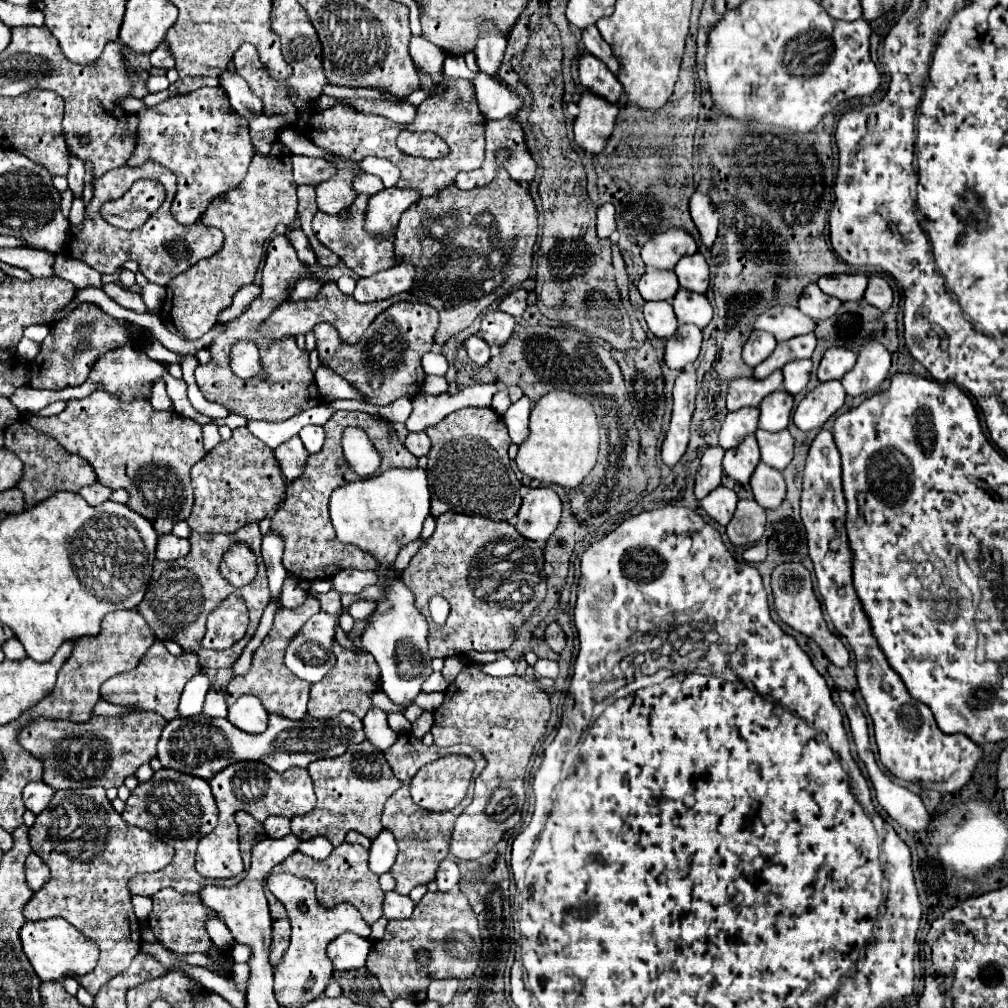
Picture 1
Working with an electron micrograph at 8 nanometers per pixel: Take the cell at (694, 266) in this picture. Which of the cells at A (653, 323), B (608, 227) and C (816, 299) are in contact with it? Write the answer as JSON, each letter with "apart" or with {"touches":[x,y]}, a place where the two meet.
{"A":"apart","B":"apart","C":"apart"}

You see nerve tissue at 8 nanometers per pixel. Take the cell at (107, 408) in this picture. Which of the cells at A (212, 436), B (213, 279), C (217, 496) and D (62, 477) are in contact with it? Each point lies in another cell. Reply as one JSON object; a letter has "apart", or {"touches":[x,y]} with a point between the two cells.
{"A":{"touches":[202,440]},"B":"apart","C":{"touches":[192,485]},"D":{"touches":[63,447]}}

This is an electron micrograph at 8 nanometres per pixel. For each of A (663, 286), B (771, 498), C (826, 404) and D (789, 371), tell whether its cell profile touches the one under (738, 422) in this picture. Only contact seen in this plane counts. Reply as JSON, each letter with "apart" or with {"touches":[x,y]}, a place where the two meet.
{"A":"apart","B":"apart","C":"apart","D":"apart"}

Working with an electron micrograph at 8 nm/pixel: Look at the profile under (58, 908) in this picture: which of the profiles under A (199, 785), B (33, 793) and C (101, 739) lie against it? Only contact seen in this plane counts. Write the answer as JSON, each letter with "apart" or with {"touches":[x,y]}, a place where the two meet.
{"A":{"touches":[159,839]},"B":{"touches":[47,804]},"C":{"touches":[82,788]}}

